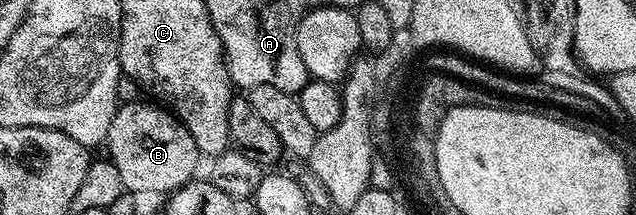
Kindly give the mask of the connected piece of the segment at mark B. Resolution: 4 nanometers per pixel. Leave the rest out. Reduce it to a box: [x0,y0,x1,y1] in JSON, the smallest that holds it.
[107,99,202,195]

